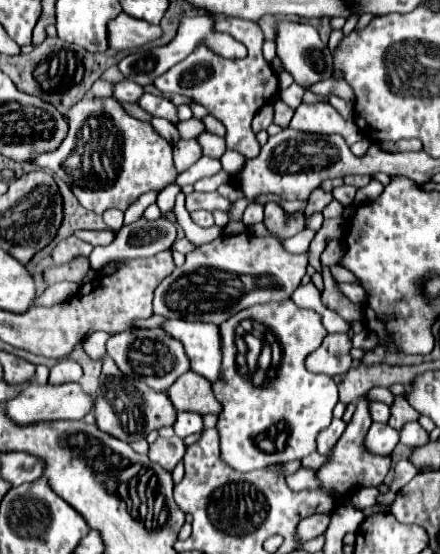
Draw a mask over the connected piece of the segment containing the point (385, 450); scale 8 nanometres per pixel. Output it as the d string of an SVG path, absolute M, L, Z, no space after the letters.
M373 423L365 435L365 449L375 455L389 455L399 441L399 433L387 423Z

